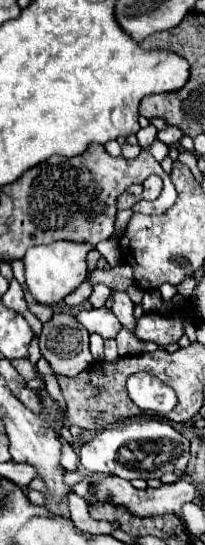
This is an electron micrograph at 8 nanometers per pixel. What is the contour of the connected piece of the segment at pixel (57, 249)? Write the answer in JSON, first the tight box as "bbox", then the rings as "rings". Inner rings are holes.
{"bbox":[24,242,92,306],"rings":[[[54,242],[54,244],[46,244],[46,246],[28,248],[28,252],[24,256],[24,266],[26,266],[26,286],[32,294],[32,298],[38,304],[46,304],[46,306],[62,302],[88,276],[86,254],[90,250],[92,250],[90,246],[82,246],[82,244],[74,244],[74,242]]]}

